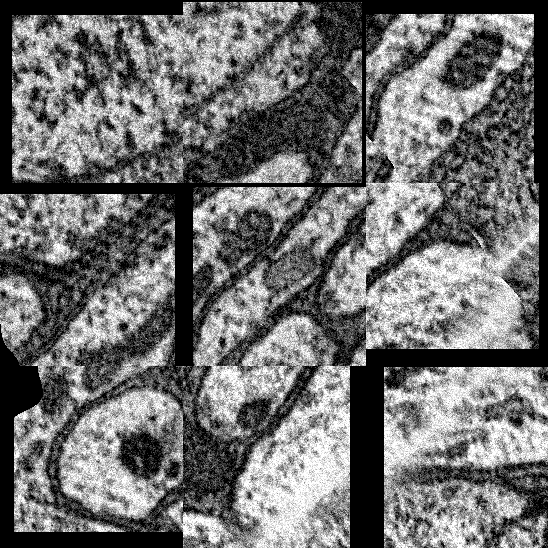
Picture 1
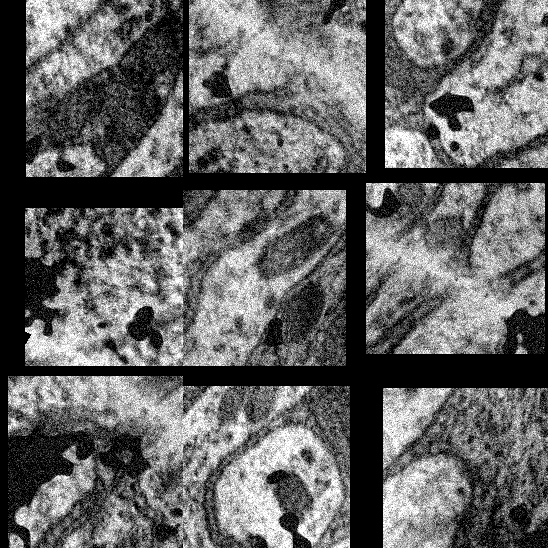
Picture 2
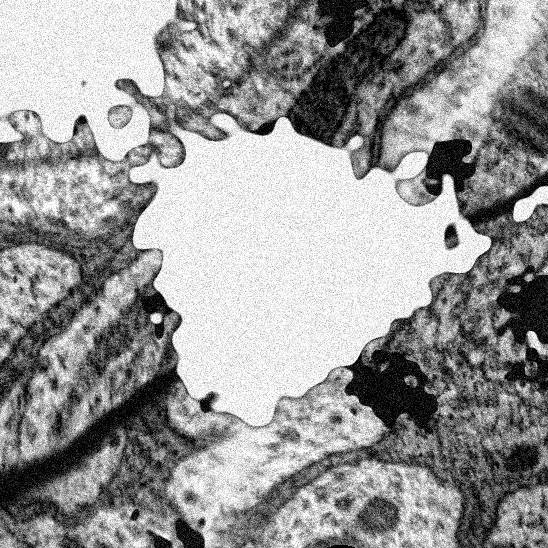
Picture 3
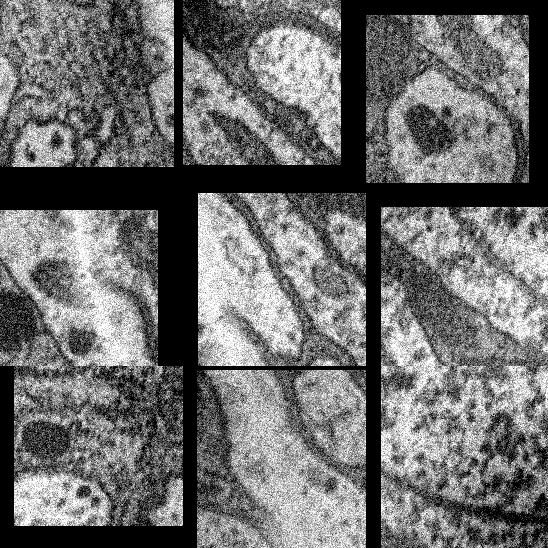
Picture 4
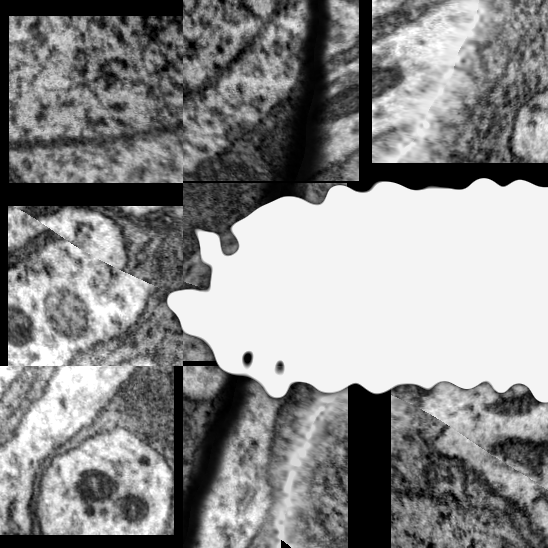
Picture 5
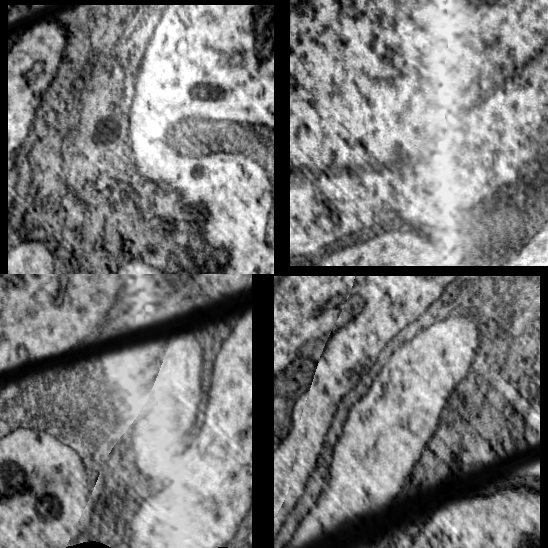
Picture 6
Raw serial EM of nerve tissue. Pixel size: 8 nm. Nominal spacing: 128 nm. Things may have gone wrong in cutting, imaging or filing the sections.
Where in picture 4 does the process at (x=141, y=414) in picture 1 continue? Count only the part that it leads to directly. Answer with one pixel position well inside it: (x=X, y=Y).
(x=452, y=149)

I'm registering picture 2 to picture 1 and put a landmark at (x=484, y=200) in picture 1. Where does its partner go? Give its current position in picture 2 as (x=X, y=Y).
(x=537, y=409)

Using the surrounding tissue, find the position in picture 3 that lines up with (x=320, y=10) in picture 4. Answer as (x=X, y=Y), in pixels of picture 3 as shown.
(x=8, y=221)

